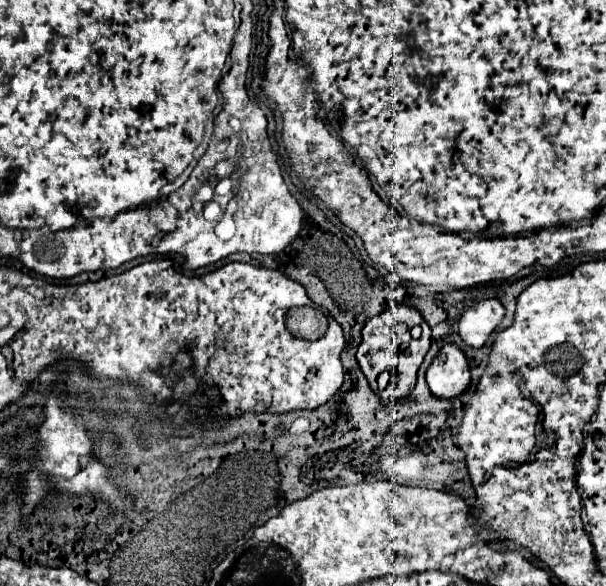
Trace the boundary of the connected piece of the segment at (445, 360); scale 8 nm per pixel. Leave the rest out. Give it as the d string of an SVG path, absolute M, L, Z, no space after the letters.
M446 343L426 371L426 381L436 397L456 397L470 385L470 367L456 343Z

